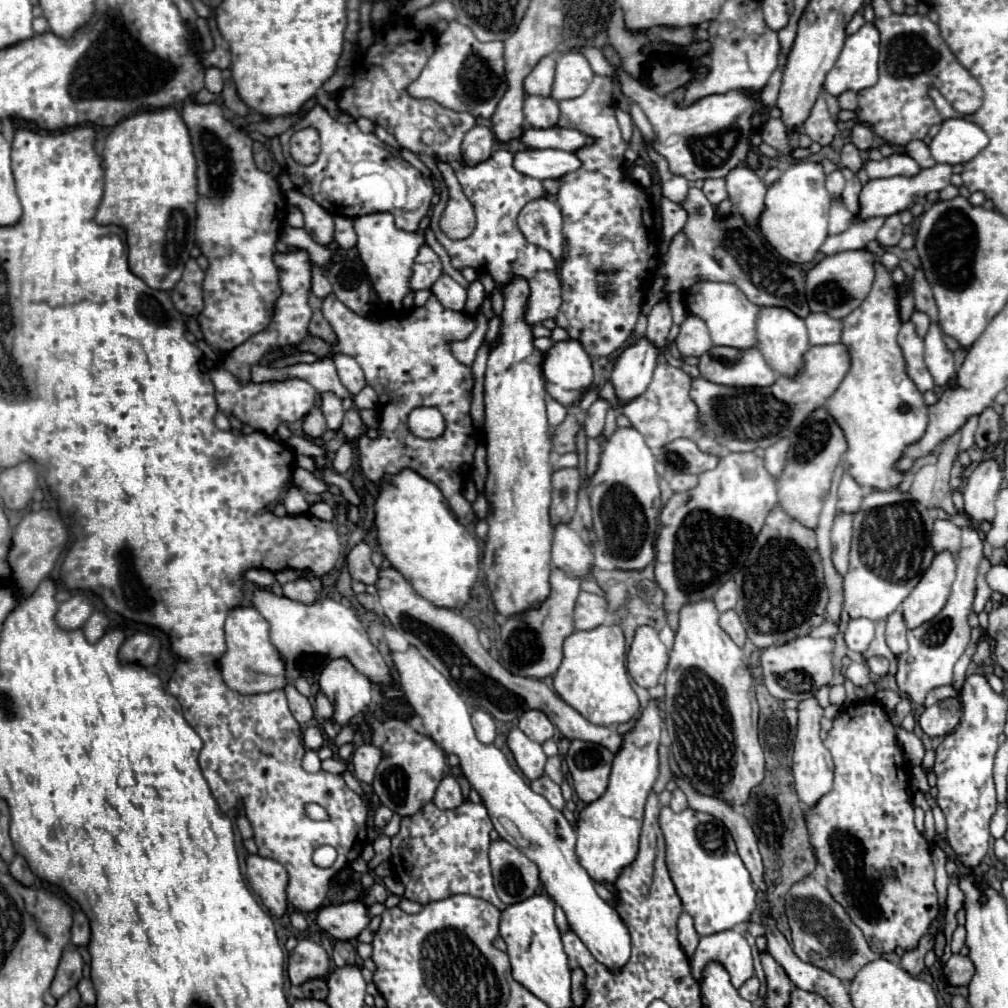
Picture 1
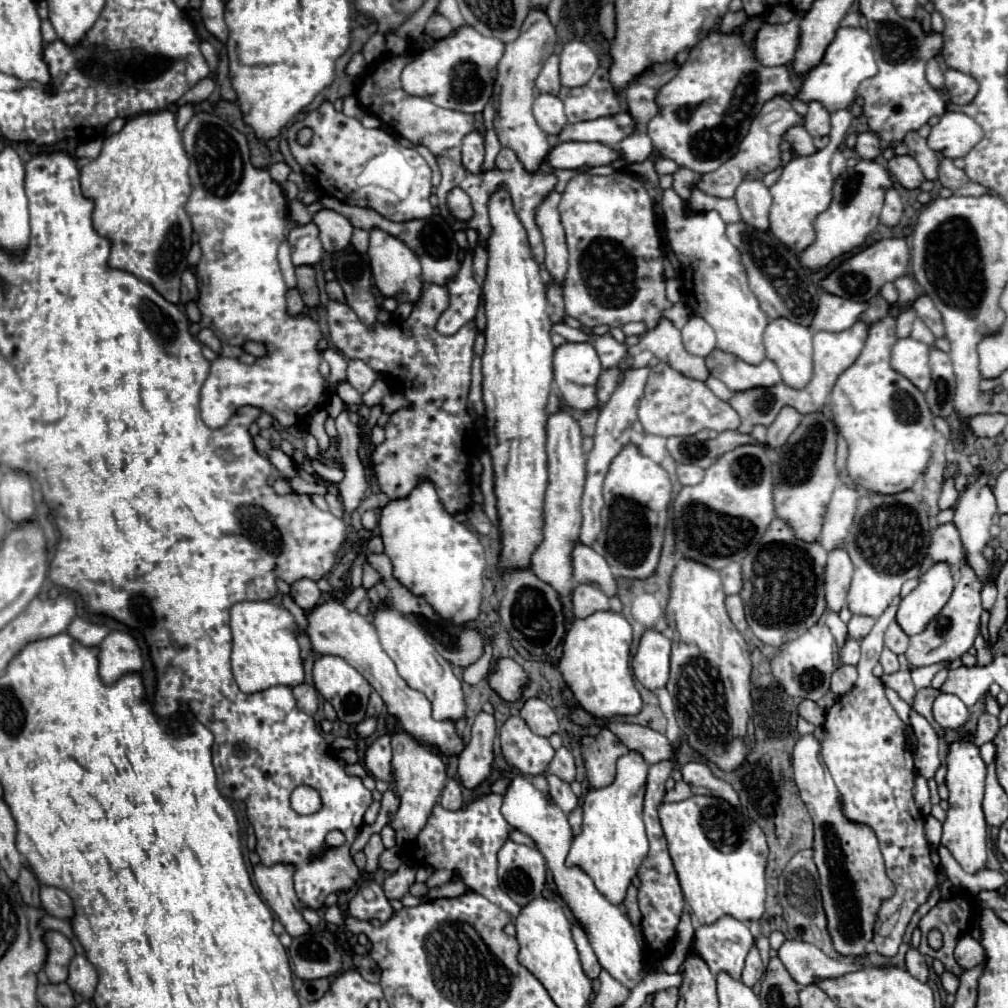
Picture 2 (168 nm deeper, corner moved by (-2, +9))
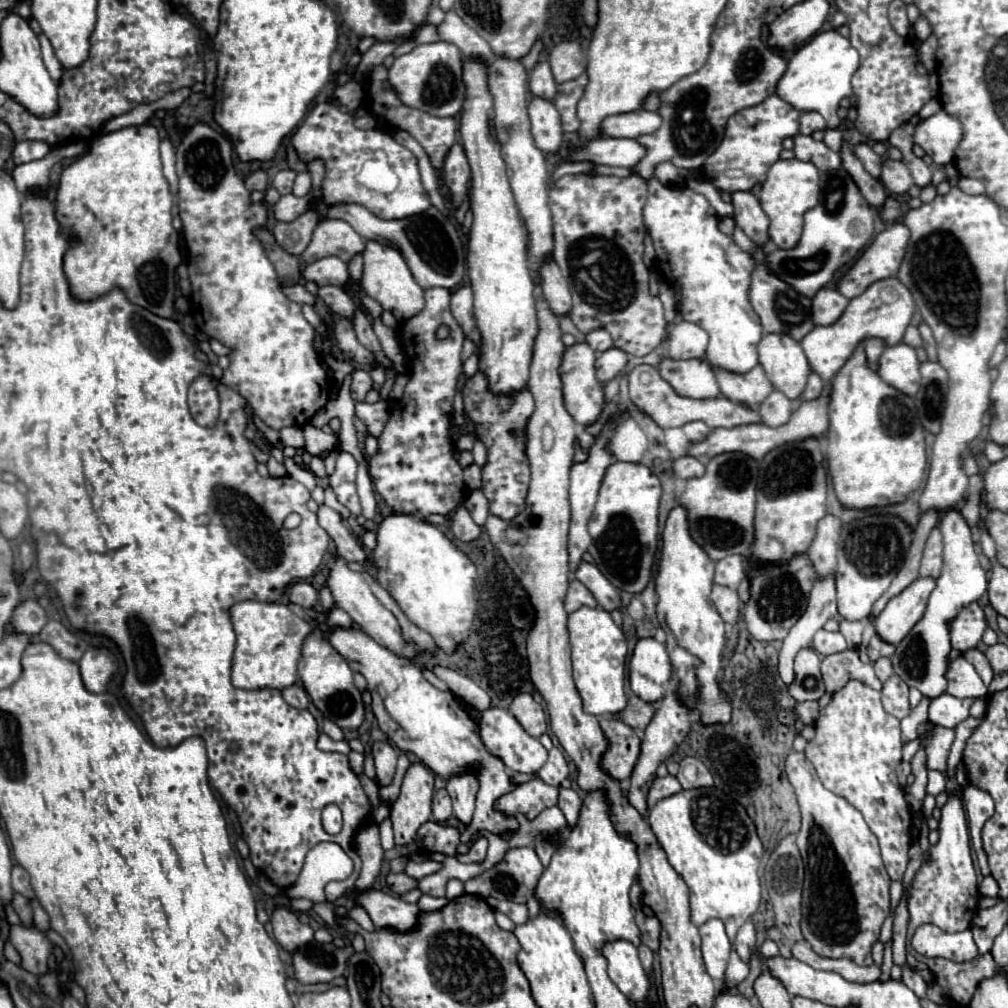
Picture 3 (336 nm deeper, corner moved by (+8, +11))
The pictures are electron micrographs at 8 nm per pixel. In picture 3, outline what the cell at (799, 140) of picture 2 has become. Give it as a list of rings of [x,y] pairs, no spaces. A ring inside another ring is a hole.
[[[795,135],[795,157],[799,161],[809,161],[813,163],[821,173],[829,171],[829,169],[839,169],[841,167],[841,157],[839,153],[831,151],[825,143],[819,143],[815,139],[811,139],[809,135]]]

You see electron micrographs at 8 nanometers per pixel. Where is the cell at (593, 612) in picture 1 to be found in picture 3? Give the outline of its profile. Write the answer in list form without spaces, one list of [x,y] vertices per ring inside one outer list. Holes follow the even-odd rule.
[[[571,579],[569,593],[567,593],[567,599],[565,599],[565,609],[567,609],[567,613],[573,613],[573,611],[577,611],[583,605],[597,607],[597,601],[595,601],[595,597],[591,595],[591,591],[581,581]]]

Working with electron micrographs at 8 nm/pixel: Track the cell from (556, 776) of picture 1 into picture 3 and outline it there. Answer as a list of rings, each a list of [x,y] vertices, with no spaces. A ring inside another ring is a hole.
[[[553,747],[553,749],[549,751],[547,763],[541,767],[541,771],[539,771],[537,775],[539,775],[545,783],[549,783],[549,785],[561,785],[561,781],[567,779],[567,775],[569,775],[567,761],[565,761],[563,753],[561,753],[557,747]]]

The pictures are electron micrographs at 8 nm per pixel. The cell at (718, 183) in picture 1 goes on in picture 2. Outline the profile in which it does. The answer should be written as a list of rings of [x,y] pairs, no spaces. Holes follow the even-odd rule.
[[[775,97],[771,101],[767,101],[759,115],[753,119],[751,123],[751,129],[747,133],[747,137],[741,141],[739,145],[739,153],[735,157],[731,157],[727,163],[723,163],[717,171],[713,173],[707,173],[707,175],[697,175],[695,177],[695,185],[707,193],[707,195],[713,195],[713,197],[733,197],[735,195],[735,189],[739,187],[739,183],[743,181],[745,175],[751,175],[751,177],[757,177],[757,179],[763,179],[765,173],[773,171],[775,167],[781,165],[781,151],[779,151],[779,143],[781,143],[781,137],[783,133],[793,127],[793,125],[803,125],[803,117],[797,115],[791,107],[789,101],[785,101],[783,97]]]

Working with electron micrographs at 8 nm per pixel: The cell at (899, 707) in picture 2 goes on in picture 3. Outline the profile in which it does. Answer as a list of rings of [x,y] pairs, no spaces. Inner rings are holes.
[[[845,649],[841,653],[827,655],[821,661],[821,673],[823,673],[827,693],[839,691],[851,679],[859,679],[859,681],[863,681],[865,685],[869,685],[877,691],[881,689],[881,681],[877,679],[877,675],[873,671],[873,665],[863,663],[855,649]]]

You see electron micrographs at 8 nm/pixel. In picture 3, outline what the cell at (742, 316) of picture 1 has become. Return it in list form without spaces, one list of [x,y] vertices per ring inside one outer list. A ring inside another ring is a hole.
[[[653,177],[643,221],[653,239],[661,277],[679,289],[679,315],[683,321],[701,325],[709,335],[705,359],[729,373],[753,369],[757,365],[757,343],[763,337],[761,321],[749,303],[753,257],[719,231],[719,221],[707,199],[689,187],[669,187]]]

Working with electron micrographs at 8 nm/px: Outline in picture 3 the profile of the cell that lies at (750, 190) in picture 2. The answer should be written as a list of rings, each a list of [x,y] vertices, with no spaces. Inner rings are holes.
[[[749,191],[733,193],[735,221],[743,229],[743,233],[759,247],[765,249],[769,243],[769,217],[759,205],[759,199]]]

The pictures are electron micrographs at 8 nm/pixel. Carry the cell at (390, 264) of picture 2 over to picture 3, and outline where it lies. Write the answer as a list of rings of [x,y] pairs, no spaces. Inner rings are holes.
[[[367,241],[367,247],[363,251],[363,263],[365,269],[363,269],[361,287],[369,297],[379,301],[383,309],[391,311],[397,317],[397,321],[407,321],[425,307],[425,299],[423,299],[425,291],[415,283],[403,255],[395,247],[387,247],[377,241]]]

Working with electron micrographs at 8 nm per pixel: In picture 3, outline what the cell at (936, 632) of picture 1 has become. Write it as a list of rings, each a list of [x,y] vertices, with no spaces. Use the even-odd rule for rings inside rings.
[[[977,603],[967,605],[965,609],[961,609],[959,617],[951,623],[953,649],[959,649],[961,653],[973,649],[981,641],[985,629],[987,629],[987,621],[983,609]]]

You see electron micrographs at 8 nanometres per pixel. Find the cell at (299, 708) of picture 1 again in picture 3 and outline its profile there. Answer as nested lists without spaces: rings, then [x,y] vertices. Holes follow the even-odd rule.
[[[291,685],[291,687],[283,689],[281,695],[283,695],[283,699],[285,699],[291,707],[307,709],[307,705],[309,705],[309,695],[307,695],[307,691],[305,691],[301,685]]]

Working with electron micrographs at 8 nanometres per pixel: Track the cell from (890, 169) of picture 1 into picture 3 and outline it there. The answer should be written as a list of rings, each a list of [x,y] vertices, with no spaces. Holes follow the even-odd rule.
[[[885,159],[883,173],[881,173],[881,183],[891,195],[903,195],[913,185],[913,179],[911,179],[909,167],[903,161]]]

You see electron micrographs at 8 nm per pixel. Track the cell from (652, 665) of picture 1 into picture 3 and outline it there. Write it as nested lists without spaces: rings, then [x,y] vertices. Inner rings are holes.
[[[651,637],[639,639],[629,661],[631,691],[639,699],[655,703],[663,699],[665,691],[671,685],[671,677],[673,677],[673,667],[665,645]]]

